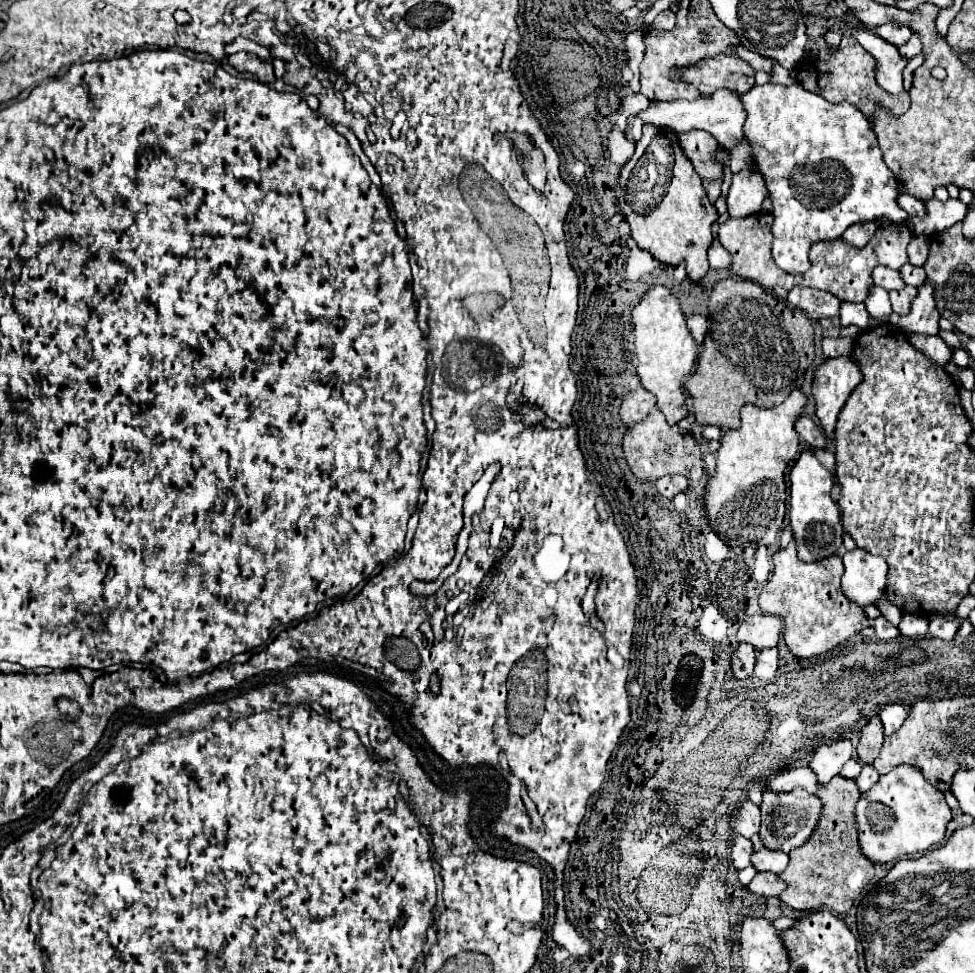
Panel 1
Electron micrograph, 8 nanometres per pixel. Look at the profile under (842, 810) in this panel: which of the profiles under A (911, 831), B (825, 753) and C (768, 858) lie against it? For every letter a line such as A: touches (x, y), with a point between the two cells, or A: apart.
A: touches (857, 833)
B: touches (830, 780)
C: touches (787, 865)

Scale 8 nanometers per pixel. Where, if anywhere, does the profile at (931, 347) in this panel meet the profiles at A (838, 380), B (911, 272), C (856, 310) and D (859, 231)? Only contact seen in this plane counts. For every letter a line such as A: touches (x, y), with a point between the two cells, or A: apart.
A: apart
B: apart
C: apart
D: apart

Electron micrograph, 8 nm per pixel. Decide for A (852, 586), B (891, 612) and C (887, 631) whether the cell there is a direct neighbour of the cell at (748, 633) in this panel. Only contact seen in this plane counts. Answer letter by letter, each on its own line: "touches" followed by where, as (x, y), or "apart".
A: apart
B: apart
C: apart

